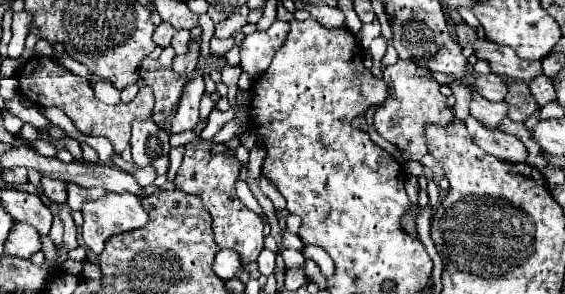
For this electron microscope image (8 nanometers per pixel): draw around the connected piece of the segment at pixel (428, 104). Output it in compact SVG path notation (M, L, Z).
M398 60L394 66L386 66L384 80L388 82L388 100L376 110L374 128L384 140L406 150L412 160L420 160L424 154L428 154L424 144L424 126L446 126L454 118L452 110L446 108L446 96L440 94L440 84L434 80L432 72L414 62Z

